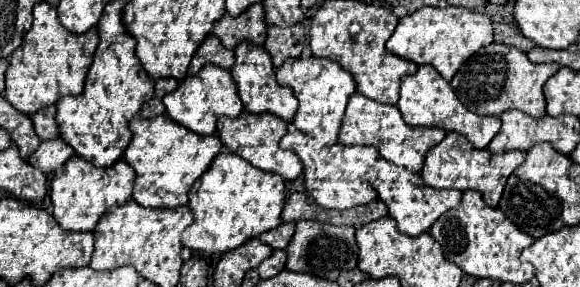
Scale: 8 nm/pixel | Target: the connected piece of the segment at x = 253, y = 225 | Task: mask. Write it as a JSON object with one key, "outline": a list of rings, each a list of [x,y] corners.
{"outline":[[[219,153],[211,167],[189,189],[193,225],[181,235],[181,243],[193,251],[227,253],[245,241],[281,225],[285,183],[279,175],[261,171],[235,153]]]}

